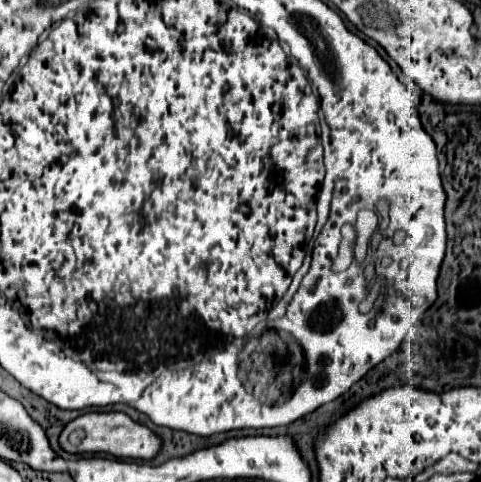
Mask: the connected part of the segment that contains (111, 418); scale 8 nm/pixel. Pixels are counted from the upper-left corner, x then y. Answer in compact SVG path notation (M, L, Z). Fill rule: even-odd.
M85 413L85 415L79 415L77 419L69 421L63 427L63 431L59 435L59 445L67 453L109 453L115 457L151 459L161 449L161 439L153 431L149 431L145 425L135 423L125 413ZM75 431L83 431L83 439L77 445L73 445L69 441L69 437Z

